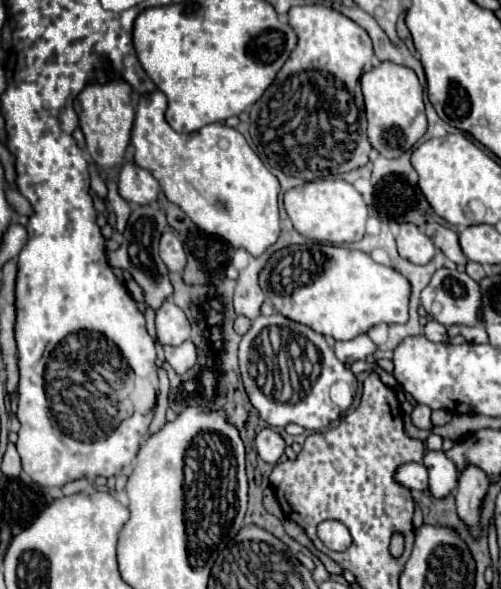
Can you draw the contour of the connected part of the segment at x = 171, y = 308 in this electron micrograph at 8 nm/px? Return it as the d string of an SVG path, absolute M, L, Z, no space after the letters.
M167 299L155 313L155 327L157 339L163 345L181 345L189 339L191 325L183 313L171 299Z

